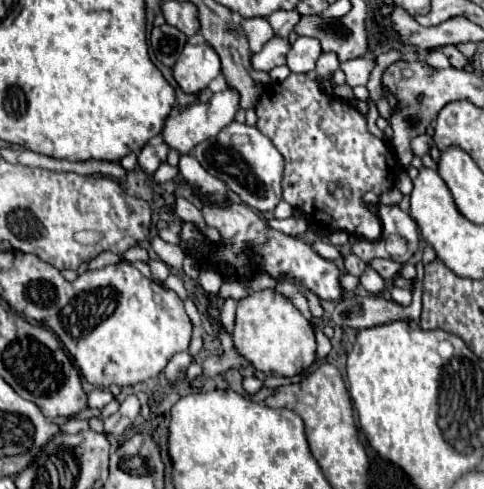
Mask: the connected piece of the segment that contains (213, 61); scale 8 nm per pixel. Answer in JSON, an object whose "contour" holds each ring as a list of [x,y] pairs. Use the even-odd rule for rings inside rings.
{"contour":[[[186,43],[176,65],[172,67],[172,73],[182,91],[194,95],[206,89],[210,81],[220,75],[220,59],[210,45]]]}

